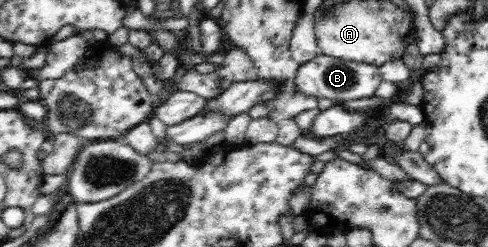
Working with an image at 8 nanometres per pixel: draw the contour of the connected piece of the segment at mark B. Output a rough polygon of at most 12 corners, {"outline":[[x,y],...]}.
{"outline":[[320,54],[299,66],[296,93],[337,104],[382,83],[375,65]]}

